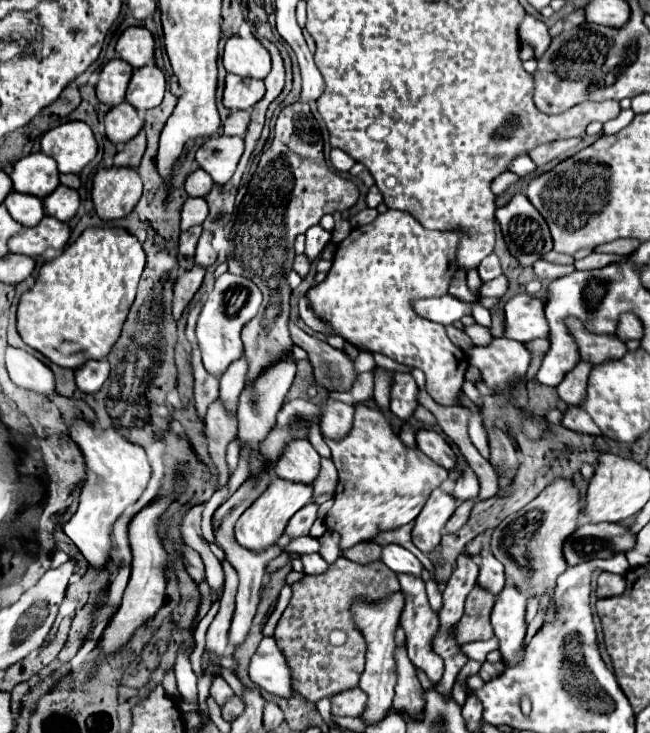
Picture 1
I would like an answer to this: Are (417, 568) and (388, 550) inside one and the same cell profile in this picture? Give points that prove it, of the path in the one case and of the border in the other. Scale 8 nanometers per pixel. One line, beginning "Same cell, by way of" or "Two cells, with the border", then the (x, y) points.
Same cell, by way of (393, 563)

